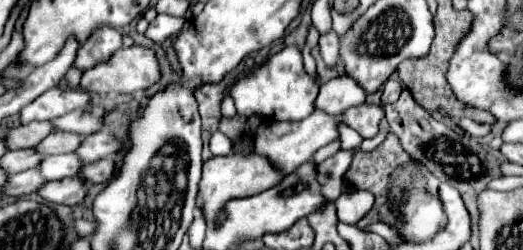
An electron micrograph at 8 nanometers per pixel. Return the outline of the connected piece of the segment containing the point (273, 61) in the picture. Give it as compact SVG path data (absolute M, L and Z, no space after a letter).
M285 47L277 55L273 55L267 65L257 67L249 77L237 81L231 89L231 97L235 101L237 113L251 117L263 115L271 121L299 121L313 111L313 101L319 87L313 77L305 73L301 53L297 47Z

